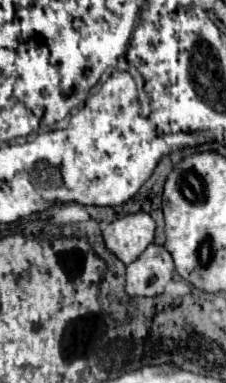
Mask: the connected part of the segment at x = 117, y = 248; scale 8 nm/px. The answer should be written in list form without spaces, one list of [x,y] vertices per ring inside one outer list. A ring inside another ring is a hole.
[[[144,211],[120,217],[104,229],[106,247],[126,265],[136,261],[152,241],[154,219]]]

